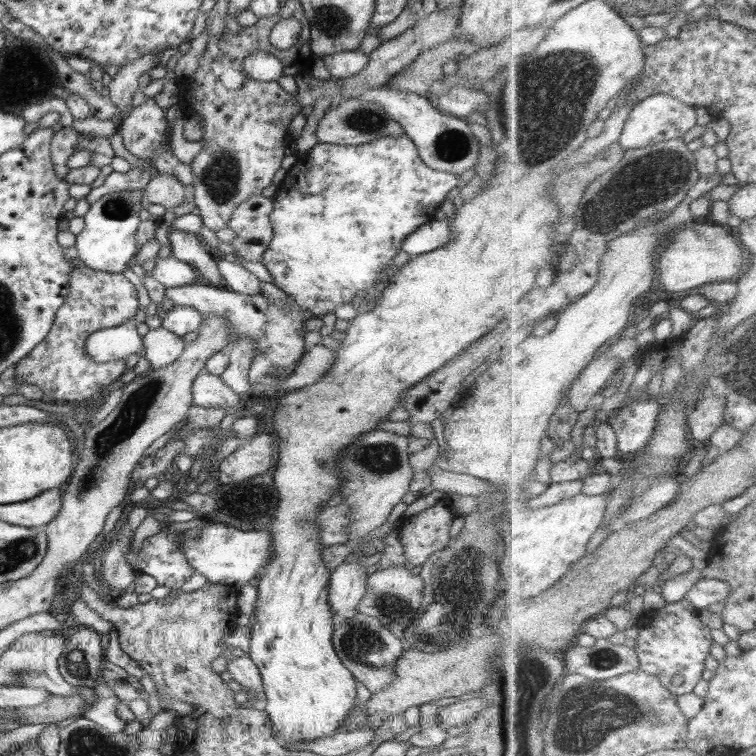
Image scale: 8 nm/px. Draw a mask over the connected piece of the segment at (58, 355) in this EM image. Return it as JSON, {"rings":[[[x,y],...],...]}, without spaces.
{"rings":[[[82,264],[75,266],[70,272],[68,297],[64,305],[56,312],[51,330],[39,346],[36,346],[28,356],[17,362],[17,367],[14,368],[14,377],[40,387],[45,396],[56,403],[86,402],[96,398],[101,394],[104,386],[114,382],[127,369],[124,360],[116,359],[108,363],[98,363],[92,360],[86,353],[86,342],[96,332],[121,326],[123,322],[135,318],[138,311],[137,290],[124,274],[91,270]]]}

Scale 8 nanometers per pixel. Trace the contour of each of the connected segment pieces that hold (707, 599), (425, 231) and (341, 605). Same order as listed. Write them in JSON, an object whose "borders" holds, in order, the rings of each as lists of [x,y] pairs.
{"borders":[[[[702,578],[686,594],[686,598],[696,609],[708,609],[716,602],[728,602],[728,597],[732,595],[732,586],[722,578]]],[[[433,218],[406,235],[401,250],[415,257],[444,246],[444,243],[448,243],[450,239],[452,239],[452,230],[450,230],[449,220]]],[[[359,562],[340,564],[328,580],[328,603],[335,623],[348,620],[358,613],[360,599],[366,594],[366,568]]]]}

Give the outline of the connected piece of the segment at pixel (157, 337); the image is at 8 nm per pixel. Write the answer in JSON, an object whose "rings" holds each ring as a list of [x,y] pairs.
{"rings":[[[156,327],[143,338],[144,358],[151,364],[151,369],[158,369],[172,364],[184,351],[185,344],[180,336],[166,328]]]}

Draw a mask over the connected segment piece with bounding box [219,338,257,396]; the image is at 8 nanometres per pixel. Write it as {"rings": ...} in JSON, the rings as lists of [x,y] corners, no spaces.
{"rings":[[[239,338],[235,344],[231,344],[227,351],[228,367],[219,376],[228,387],[241,396],[246,396],[249,392],[248,370],[257,355],[255,354],[256,348],[257,344],[251,338]]]}

